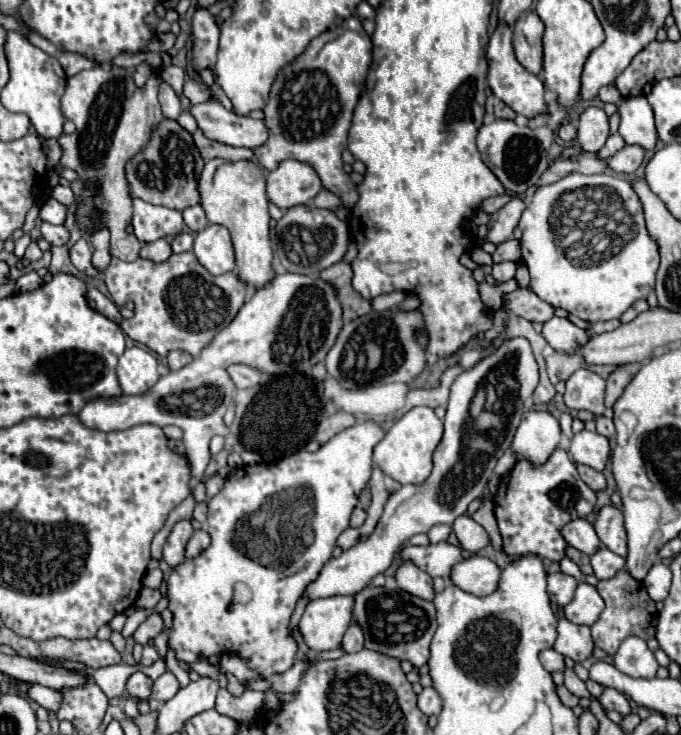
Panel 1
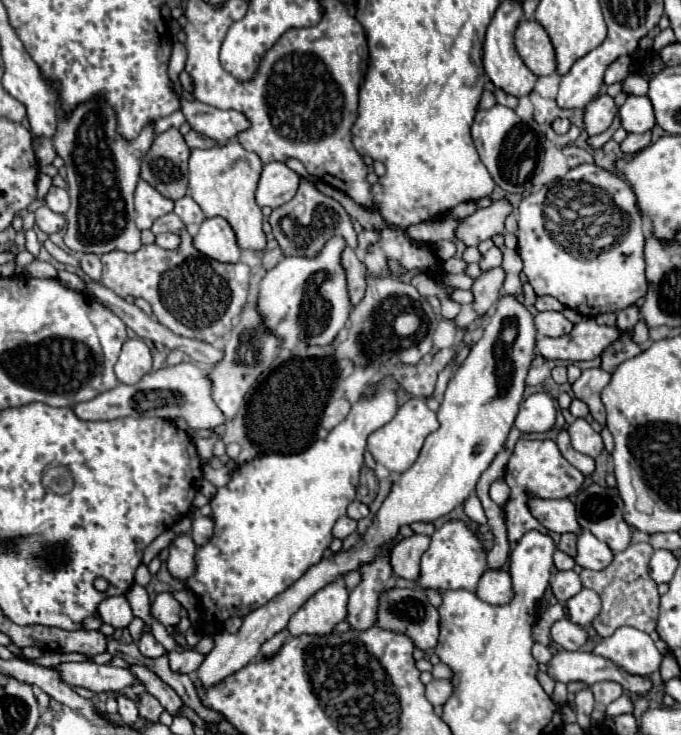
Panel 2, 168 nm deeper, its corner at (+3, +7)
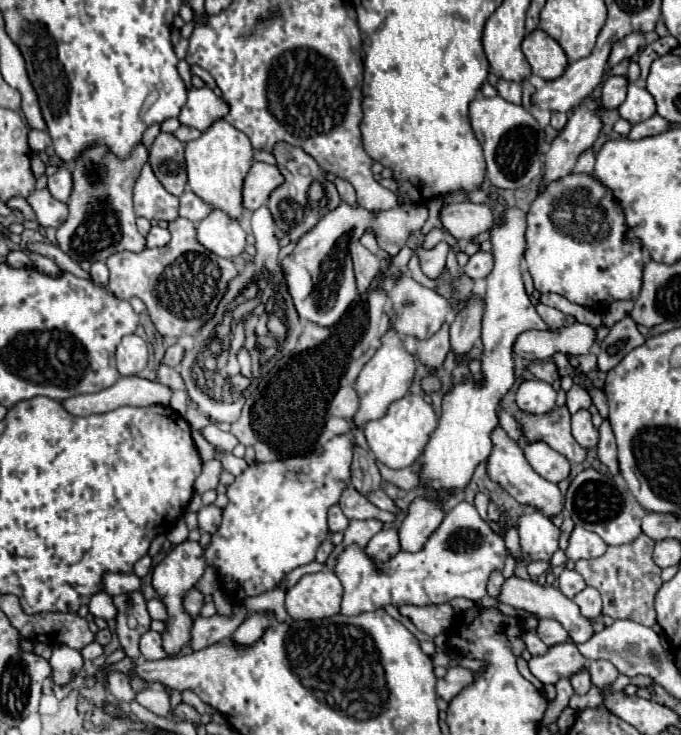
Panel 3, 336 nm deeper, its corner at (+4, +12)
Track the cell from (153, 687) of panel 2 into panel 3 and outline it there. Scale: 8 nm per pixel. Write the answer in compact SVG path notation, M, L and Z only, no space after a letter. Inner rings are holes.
M141 592L121 594L113 598L119 614L117 614L117 636L121 648L129 658L141 658L139 638L149 630L151 618L145 608L145 598Z

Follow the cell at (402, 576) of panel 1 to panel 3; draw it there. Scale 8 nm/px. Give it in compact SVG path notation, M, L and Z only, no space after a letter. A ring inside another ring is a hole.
M415 498L399 528L401 550L405 550L405 552L423 550L429 536L439 528L443 516L445 514L443 514L439 502L433 502L427 498Z

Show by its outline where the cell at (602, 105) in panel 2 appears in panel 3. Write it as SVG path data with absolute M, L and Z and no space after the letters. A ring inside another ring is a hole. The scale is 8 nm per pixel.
M609 76L601 86L601 106L605 110L619 108L627 94L627 78L625 76Z

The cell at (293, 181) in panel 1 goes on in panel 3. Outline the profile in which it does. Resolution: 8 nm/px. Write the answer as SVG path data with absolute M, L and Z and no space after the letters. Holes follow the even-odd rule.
M255 162L245 176L243 184L243 206L247 210L257 210L267 204L271 192L285 182L281 170L273 164Z

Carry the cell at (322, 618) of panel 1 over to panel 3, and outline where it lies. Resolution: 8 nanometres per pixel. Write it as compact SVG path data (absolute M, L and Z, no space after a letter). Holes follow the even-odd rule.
M333 570L307 574L287 590L285 608L293 620L321 620L339 614L343 588Z

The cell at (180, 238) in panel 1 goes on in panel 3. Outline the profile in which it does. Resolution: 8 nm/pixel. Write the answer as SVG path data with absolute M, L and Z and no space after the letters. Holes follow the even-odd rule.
M153 224L151 232L147 234L147 246L149 246L149 248L155 248L155 246L165 246L169 240L171 240L169 230L167 230L167 228L159 228L157 224Z

